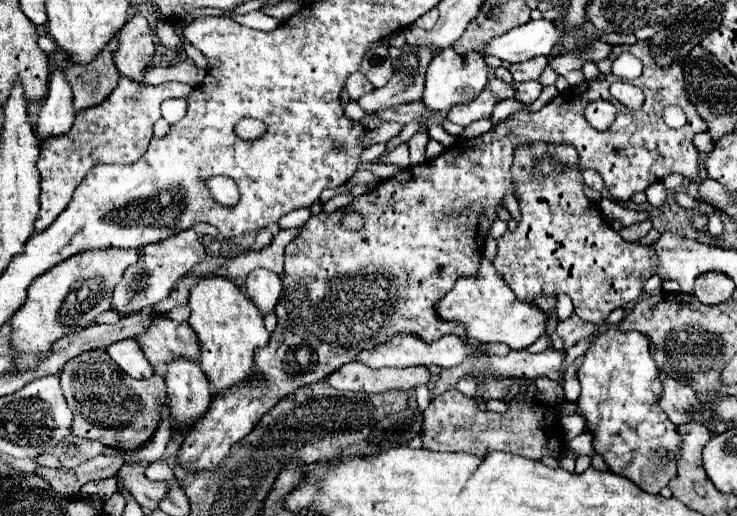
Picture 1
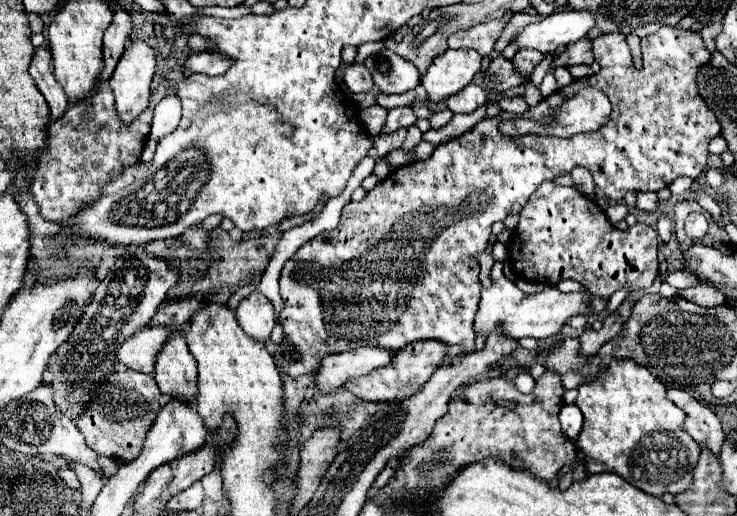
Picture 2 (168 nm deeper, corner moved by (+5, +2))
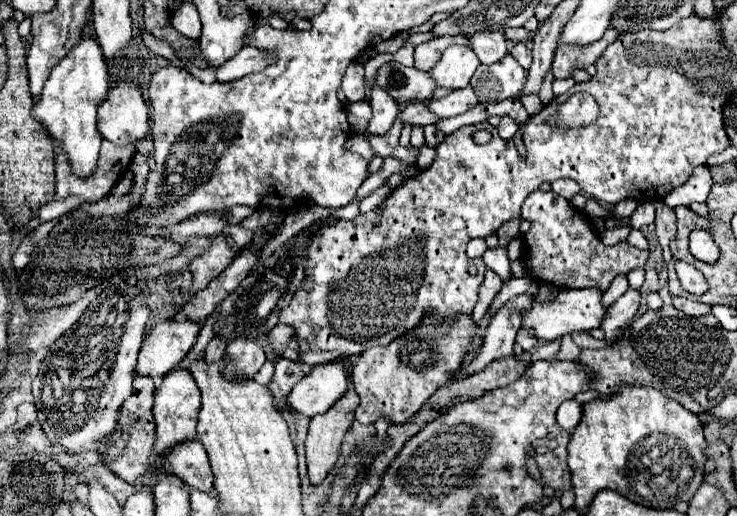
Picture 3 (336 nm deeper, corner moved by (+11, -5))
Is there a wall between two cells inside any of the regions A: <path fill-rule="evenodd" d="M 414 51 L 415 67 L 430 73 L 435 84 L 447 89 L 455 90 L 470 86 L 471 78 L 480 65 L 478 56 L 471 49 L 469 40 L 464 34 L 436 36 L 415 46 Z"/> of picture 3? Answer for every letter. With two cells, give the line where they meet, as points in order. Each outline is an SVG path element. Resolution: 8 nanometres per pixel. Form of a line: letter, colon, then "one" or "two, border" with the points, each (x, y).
A: two, border (469, 46), (464, 43), (450, 45), (428, 72)

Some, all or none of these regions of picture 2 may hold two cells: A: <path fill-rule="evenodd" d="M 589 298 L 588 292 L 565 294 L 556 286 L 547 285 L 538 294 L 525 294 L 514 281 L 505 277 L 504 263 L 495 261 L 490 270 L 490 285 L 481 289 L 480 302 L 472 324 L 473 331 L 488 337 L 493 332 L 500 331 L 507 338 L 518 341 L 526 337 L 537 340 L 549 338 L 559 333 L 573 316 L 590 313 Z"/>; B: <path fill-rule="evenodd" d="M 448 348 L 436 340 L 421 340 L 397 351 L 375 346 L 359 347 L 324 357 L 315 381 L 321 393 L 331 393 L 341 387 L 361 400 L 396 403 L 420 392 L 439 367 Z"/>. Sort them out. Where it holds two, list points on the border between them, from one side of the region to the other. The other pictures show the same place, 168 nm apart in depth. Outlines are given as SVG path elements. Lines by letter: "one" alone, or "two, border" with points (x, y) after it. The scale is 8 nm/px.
A: one
B: two, border (398, 351), (388, 364), (374, 368), (369, 373), (349, 378), (343, 384), (344, 386)

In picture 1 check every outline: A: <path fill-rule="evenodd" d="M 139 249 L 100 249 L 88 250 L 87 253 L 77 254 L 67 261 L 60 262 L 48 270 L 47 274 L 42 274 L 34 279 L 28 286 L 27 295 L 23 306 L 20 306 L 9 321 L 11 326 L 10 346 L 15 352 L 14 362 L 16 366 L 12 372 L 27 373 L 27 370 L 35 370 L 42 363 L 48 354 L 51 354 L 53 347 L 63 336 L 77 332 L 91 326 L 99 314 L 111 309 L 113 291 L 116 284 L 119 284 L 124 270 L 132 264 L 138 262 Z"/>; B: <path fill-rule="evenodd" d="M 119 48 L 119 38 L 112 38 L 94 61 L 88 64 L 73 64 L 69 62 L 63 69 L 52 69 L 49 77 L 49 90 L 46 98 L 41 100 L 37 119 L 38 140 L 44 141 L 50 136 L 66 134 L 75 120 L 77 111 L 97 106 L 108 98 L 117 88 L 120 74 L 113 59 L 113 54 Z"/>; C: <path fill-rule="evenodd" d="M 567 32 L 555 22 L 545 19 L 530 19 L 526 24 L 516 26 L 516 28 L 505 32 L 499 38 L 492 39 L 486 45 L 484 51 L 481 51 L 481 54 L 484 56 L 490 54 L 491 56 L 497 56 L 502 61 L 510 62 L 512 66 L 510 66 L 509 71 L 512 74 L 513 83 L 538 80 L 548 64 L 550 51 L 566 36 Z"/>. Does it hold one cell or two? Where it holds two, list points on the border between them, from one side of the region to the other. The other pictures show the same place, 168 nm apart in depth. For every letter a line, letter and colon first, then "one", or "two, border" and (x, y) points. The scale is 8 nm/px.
A: one
B: two, border (65, 69), (64, 77), (71, 88), (72, 105), (77, 110)
C: two, border (547, 57), (536, 55), (524, 61), (516, 61), (511, 64)

